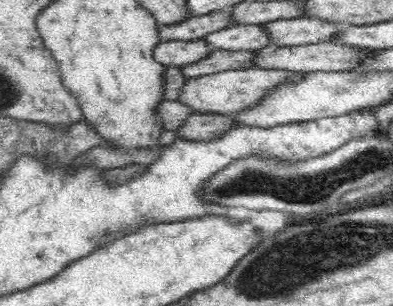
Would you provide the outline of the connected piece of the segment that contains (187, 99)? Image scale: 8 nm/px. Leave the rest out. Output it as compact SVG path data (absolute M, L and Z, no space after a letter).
M258 67L222 71L198 78L188 78L182 85L177 100L192 107L195 112L234 115L238 111L243 111L253 104L259 103L268 94L268 91L276 85L286 81L298 80L301 76L302 72L299 71Z

